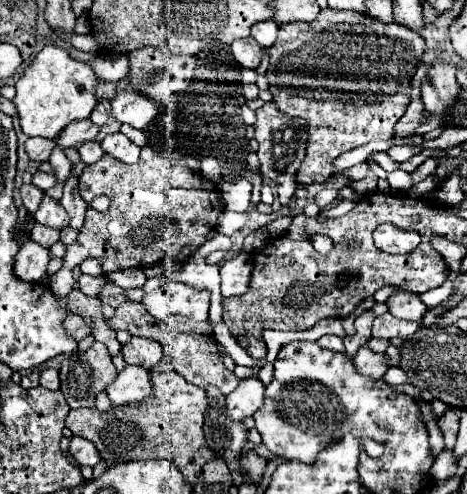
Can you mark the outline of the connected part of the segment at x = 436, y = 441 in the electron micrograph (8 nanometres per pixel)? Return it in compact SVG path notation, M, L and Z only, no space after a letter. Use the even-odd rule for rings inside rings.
M430 402L422 404L422 414L424 414L424 422L426 422L426 428L428 428L428 434L430 434L430 454L432 458L436 458L442 450L444 450L444 436L432 416L432 406Z

